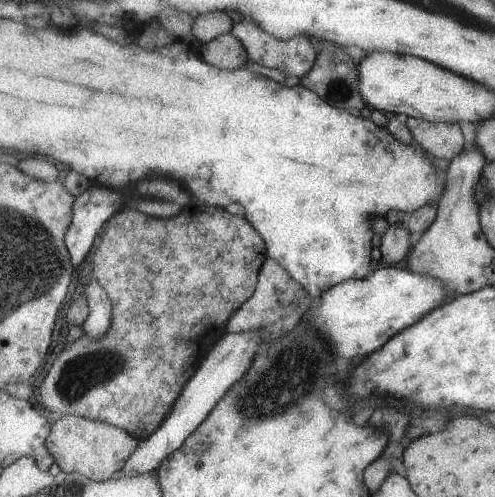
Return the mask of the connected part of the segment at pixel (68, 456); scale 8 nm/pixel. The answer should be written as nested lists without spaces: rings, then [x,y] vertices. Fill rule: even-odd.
[[[65,414],[52,425],[47,448],[61,470],[85,475],[89,480],[109,480],[127,464],[141,441],[122,428],[90,418]]]

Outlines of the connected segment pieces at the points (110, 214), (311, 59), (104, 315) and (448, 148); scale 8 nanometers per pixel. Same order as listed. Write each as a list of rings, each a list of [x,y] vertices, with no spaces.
[[[97,184],[76,197],[73,220],[65,240],[75,266],[83,264],[93,252],[101,228],[124,209],[123,204],[121,192]]]
[[[243,18],[233,27],[232,34],[241,39],[241,42],[247,49],[249,59],[253,60],[261,66],[267,68],[275,68],[280,72],[284,72],[289,76],[297,76],[303,78],[315,66],[318,54],[313,46],[313,40],[310,36],[296,36],[291,40],[277,40],[275,36],[267,34],[255,20]]]
[[[93,279],[93,282],[89,282],[86,287],[91,314],[81,326],[86,336],[101,338],[112,327],[113,304],[107,290],[99,284],[99,280]]]
[[[415,117],[403,119],[407,119],[416,144],[437,159],[443,158],[451,163],[465,150],[465,134],[458,123],[436,123]]]

